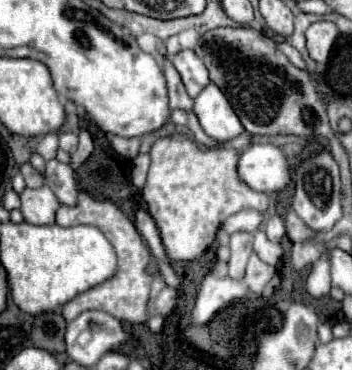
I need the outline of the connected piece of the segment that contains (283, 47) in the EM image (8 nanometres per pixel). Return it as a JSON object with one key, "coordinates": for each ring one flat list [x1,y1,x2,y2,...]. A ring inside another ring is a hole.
{"coordinates":[[275,42,277,44,277,48,295,64,295,66,299,66,299,68,305,68,305,62,303,62,303,58,301,58,301,54,297,52,297,48,293,48,289,42]]}

